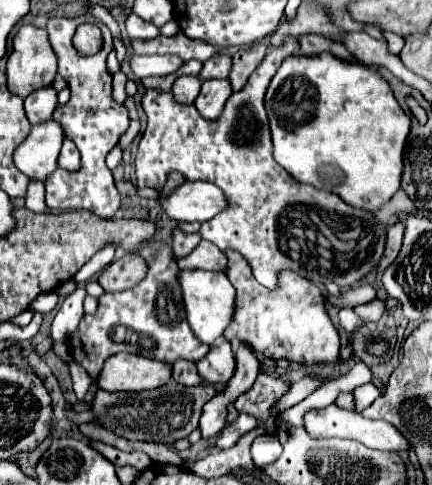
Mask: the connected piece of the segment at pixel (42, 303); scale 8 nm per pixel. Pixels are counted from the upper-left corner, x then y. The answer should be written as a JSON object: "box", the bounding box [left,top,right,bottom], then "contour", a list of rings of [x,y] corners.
{"box":[35,291,59,313],"contour":[[[53,291],[53,293],[43,293],[41,297],[37,297],[35,305],[37,305],[37,311],[41,311],[41,313],[51,313],[51,311],[57,307],[57,301],[59,301],[59,297],[57,297],[57,293]]]}

